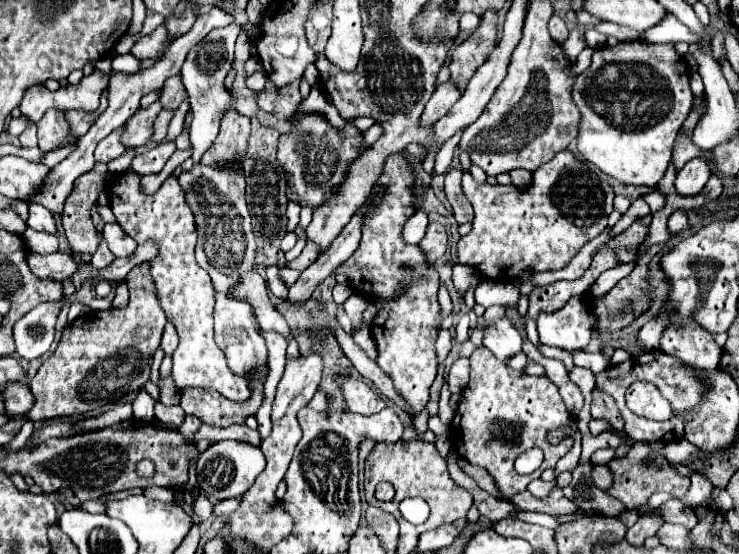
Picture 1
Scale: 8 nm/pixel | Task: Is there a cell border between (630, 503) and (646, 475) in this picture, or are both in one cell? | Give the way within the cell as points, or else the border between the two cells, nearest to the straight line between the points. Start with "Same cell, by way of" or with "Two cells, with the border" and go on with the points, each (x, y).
Same cell, by way of (639, 482)

